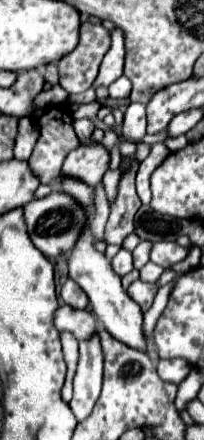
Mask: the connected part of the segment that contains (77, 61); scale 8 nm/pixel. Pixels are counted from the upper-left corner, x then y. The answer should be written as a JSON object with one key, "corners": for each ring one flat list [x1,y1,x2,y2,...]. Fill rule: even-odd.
{"corners":[[82,20,80,42,76,50,64,54,58,62,60,86,68,94,78,94,92,88,100,62,110,50,110,32,102,24]]}

